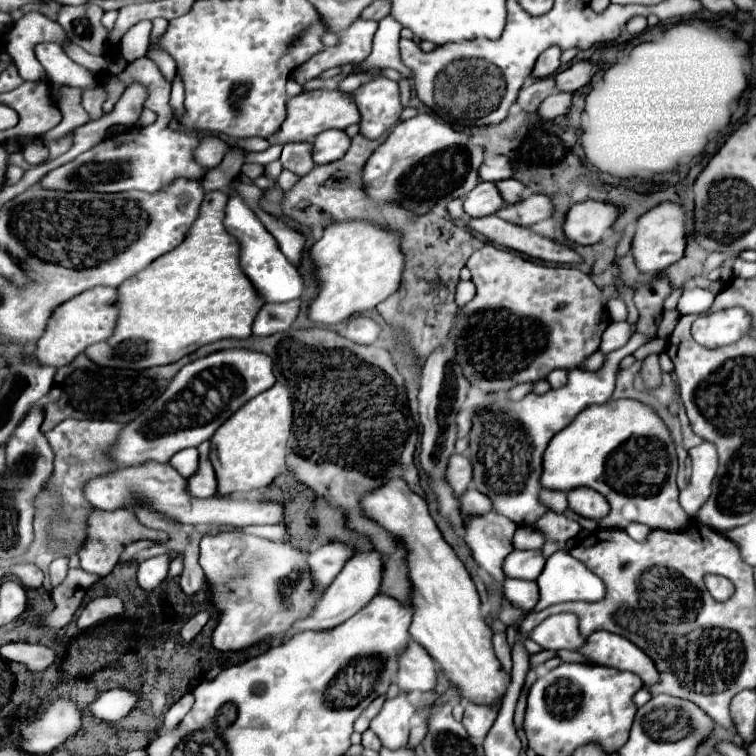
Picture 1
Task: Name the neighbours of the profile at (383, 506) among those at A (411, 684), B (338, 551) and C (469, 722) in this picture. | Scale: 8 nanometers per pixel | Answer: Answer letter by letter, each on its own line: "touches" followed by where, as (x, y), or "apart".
A: touches (428, 653)
B: apart
C: touches (480, 704)

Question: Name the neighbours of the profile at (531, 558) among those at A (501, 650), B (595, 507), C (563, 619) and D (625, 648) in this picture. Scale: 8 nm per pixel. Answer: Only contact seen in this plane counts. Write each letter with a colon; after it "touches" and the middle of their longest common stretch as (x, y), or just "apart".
A: apart
B: apart
C: apart
D: apart

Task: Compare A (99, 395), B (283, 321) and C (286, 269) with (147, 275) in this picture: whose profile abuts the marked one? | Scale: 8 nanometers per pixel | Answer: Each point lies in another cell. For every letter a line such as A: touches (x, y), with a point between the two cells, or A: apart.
A: touches (125, 369)
B: touches (255, 317)
C: touches (239, 254)

